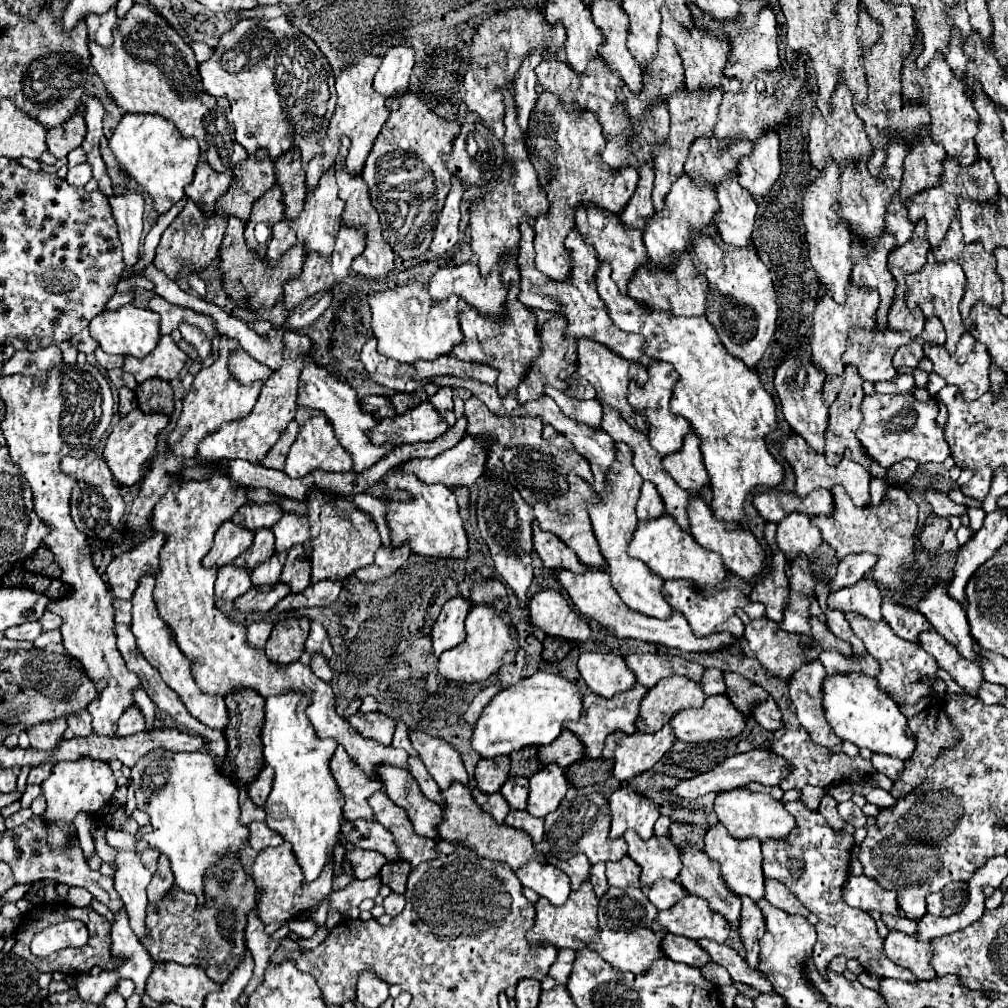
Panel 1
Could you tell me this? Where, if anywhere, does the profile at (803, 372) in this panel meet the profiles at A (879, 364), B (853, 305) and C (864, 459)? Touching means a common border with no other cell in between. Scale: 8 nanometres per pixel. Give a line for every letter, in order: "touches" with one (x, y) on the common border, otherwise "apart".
A: apart
B: touches (823, 381)
C: touches (826, 430)

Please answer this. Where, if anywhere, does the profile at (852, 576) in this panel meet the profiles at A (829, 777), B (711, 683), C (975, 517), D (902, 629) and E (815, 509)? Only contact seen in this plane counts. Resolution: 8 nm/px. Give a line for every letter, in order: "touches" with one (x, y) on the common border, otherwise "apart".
A: apart
B: apart
C: apart
D: apart
E: apart

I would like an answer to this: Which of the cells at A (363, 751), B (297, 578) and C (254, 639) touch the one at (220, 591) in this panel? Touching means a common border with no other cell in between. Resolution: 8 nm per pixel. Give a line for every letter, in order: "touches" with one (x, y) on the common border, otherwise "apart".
A: touches (214, 583)
B: apart
C: apart

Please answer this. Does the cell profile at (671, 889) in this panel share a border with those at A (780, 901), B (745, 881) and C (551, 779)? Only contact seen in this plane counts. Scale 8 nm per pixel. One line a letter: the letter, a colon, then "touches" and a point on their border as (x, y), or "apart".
A: apart
B: apart
C: apart

